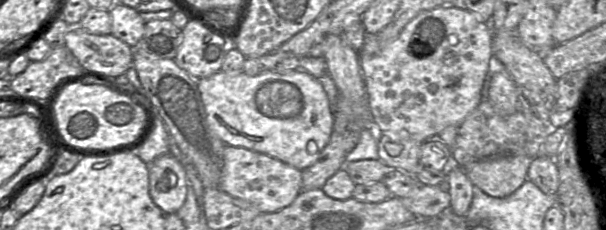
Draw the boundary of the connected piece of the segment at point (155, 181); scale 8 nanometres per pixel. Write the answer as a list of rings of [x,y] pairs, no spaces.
[[[176,149],[159,156],[151,164],[148,164],[148,168],[149,193],[152,201],[164,214],[176,213],[184,204],[187,195],[186,170],[177,157]]]

